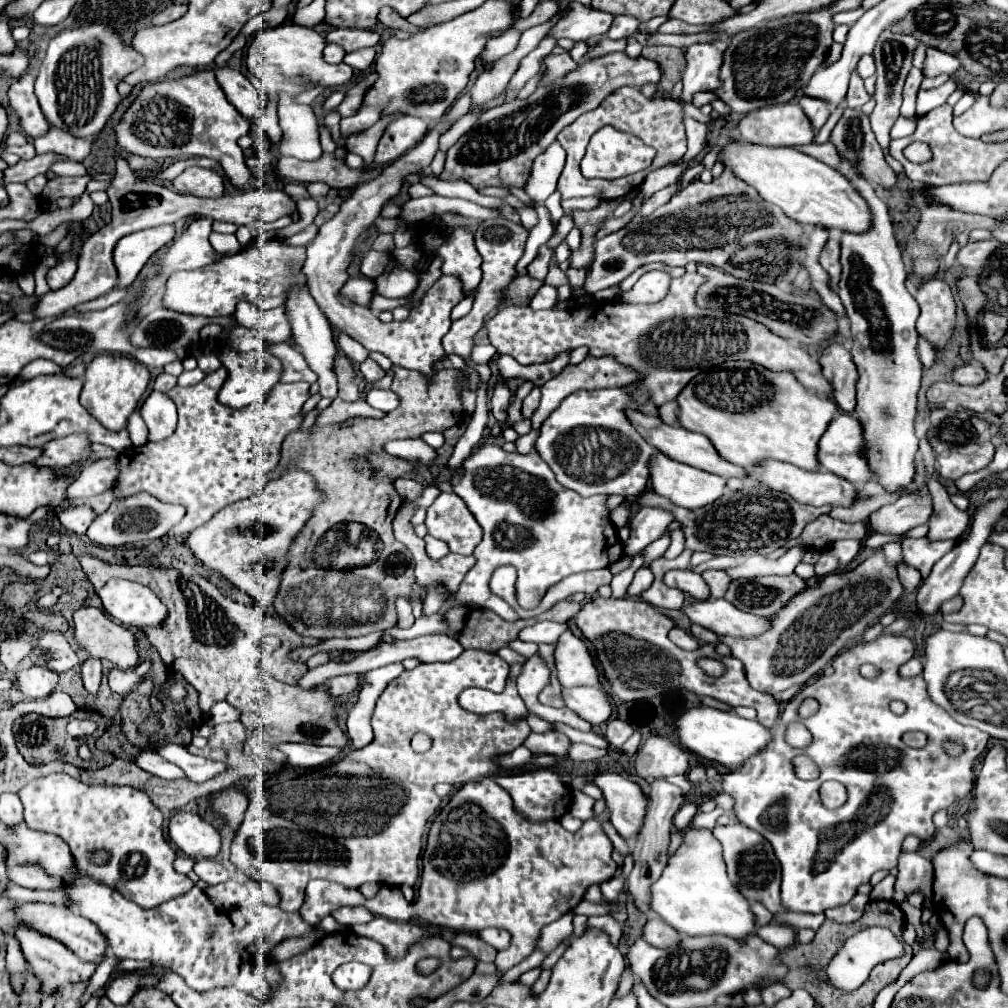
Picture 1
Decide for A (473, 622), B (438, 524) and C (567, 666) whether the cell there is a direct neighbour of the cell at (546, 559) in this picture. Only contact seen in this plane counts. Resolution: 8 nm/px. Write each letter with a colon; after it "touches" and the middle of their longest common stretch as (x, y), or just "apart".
A: touches (495, 613)
B: touches (473, 516)
C: apart

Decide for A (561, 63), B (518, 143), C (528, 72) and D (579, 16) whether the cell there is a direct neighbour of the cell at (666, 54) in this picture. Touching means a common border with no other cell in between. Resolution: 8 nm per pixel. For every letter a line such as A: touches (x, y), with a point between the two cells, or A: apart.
A: apart
B: touches (659, 66)
C: apart
D: apart

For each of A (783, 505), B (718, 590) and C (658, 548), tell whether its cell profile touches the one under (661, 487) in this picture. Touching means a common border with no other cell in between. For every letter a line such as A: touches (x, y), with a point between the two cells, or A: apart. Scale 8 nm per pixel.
A: touches (684, 506)
B: apart
C: apart

